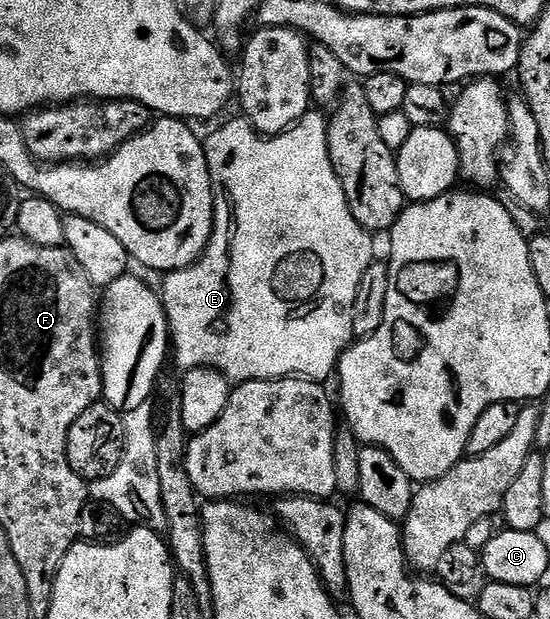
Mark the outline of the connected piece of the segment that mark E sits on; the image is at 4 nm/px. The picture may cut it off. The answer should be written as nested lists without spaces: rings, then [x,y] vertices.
[[[311,109],[298,123],[283,135],[263,137],[254,130],[253,125],[245,117],[237,117],[231,123],[223,125],[219,131],[205,136],[204,146],[206,160],[214,186],[214,228],[210,234],[210,244],[191,267],[169,272],[160,286],[160,298],[166,309],[168,339],[172,344],[172,363],[182,367],[183,372],[193,371],[195,367],[210,367],[218,371],[231,384],[246,383],[250,379],[289,379],[301,377],[314,383],[325,384],[326,378],[333,376],[338,369],[343,353],[351,343],[355,342],[352,325],[352,309],[356,305],[356,289],[360,289],[360,277],[364,277],[364,269],[375,262],[374,239],[371,232],[365,231],[352,217],[348,209],[348,201],[344,197],[344,189],[332,169],[332,161],[328,153],[327,116],[321,110]]]

